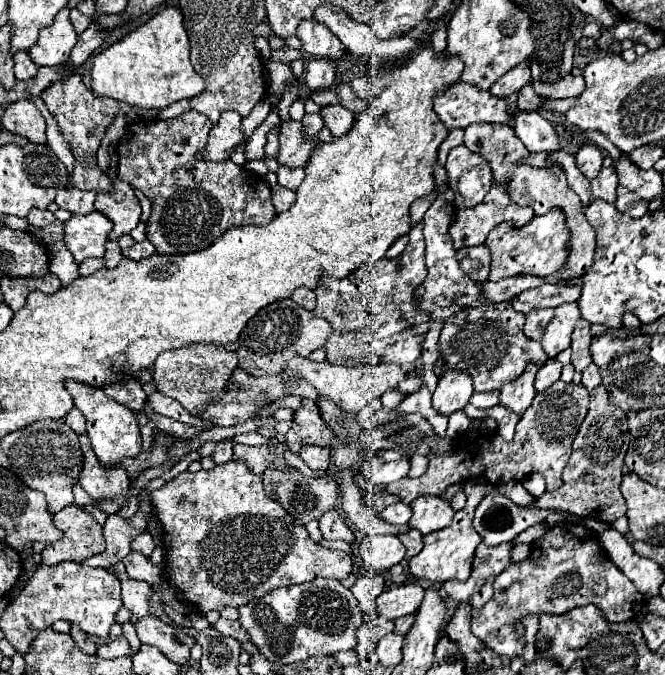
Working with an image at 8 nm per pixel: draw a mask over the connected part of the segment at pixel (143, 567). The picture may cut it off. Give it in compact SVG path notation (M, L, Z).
M129 552L125 558L123 558L123 564L127 568L127 574L135 580L145 580L147 584L159 584L159 578L161 578L161 572L159 572L159 566L151 564L141 552Z

